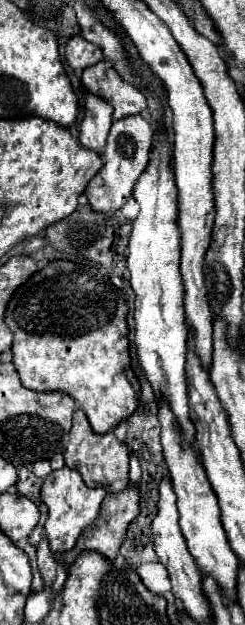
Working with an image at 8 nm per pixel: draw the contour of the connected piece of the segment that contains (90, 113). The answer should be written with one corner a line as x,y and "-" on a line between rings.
87,90
83,92
83,98
85,98
85,112
83,112
83,120
79,126
79,142
85,148
103,152
107,132
113,122
111,104

